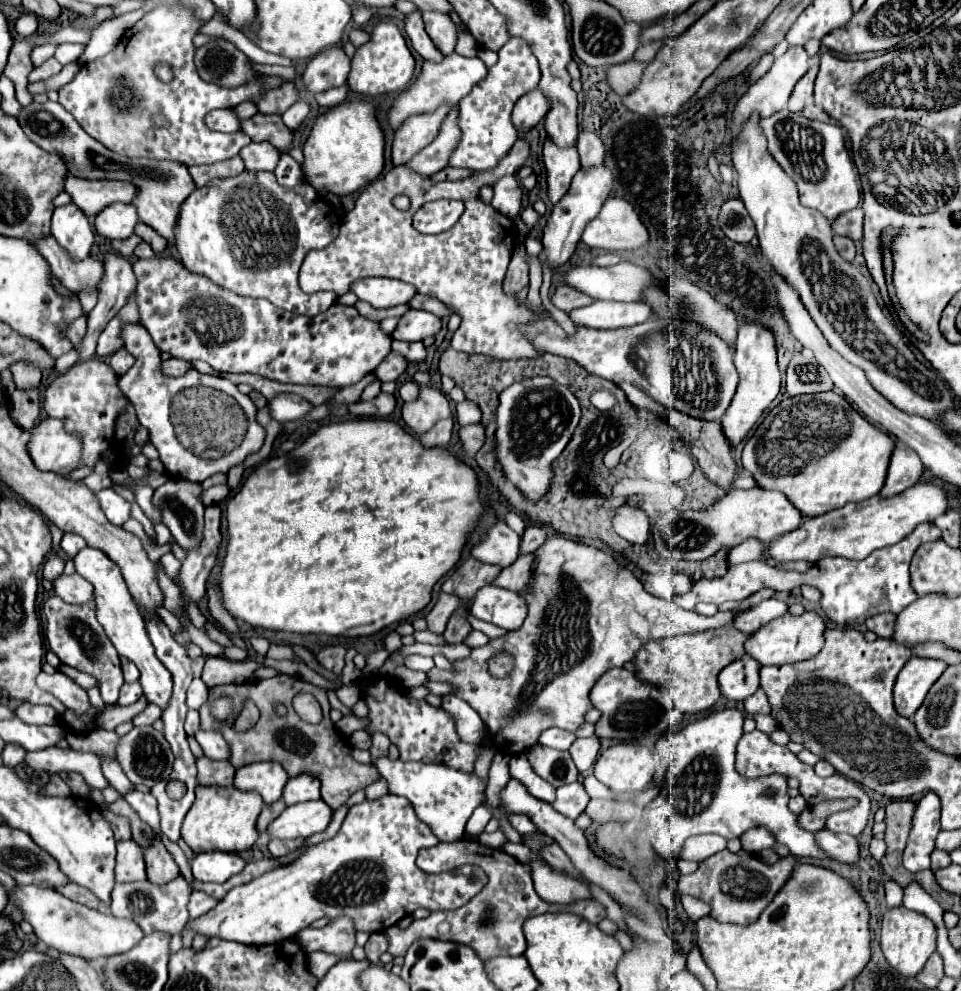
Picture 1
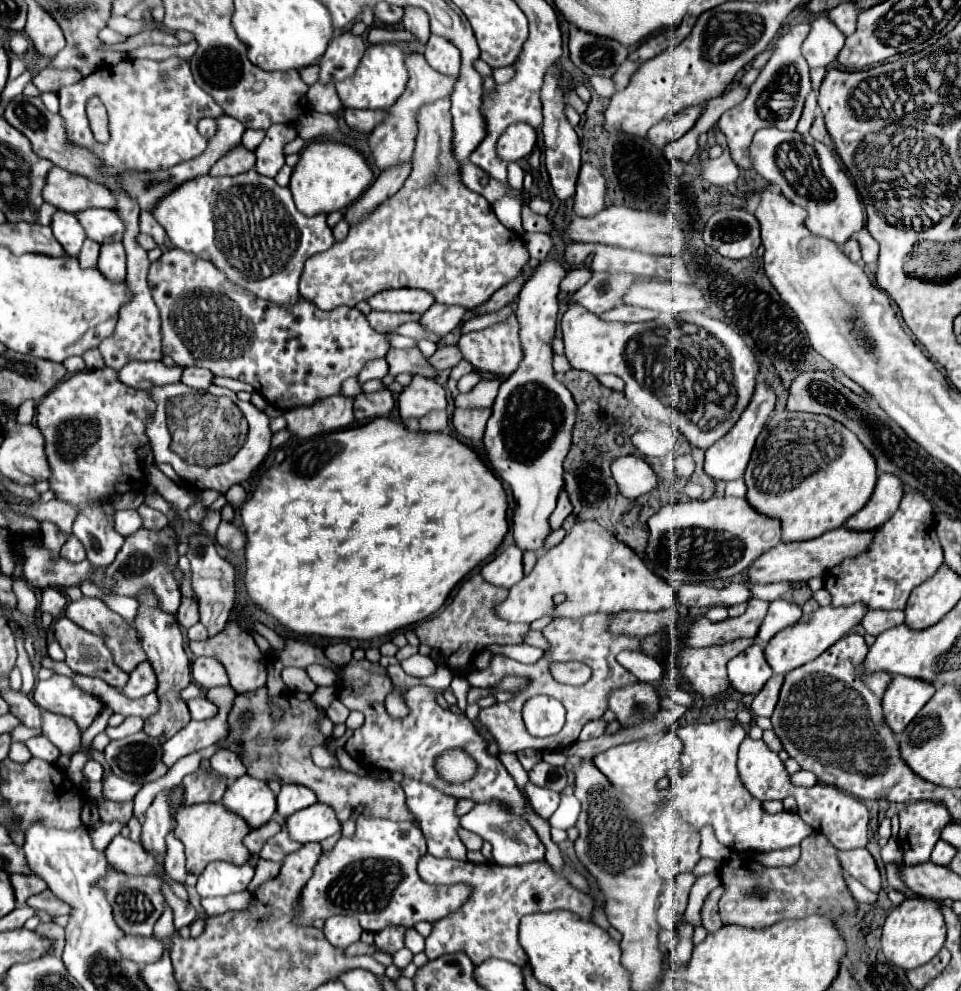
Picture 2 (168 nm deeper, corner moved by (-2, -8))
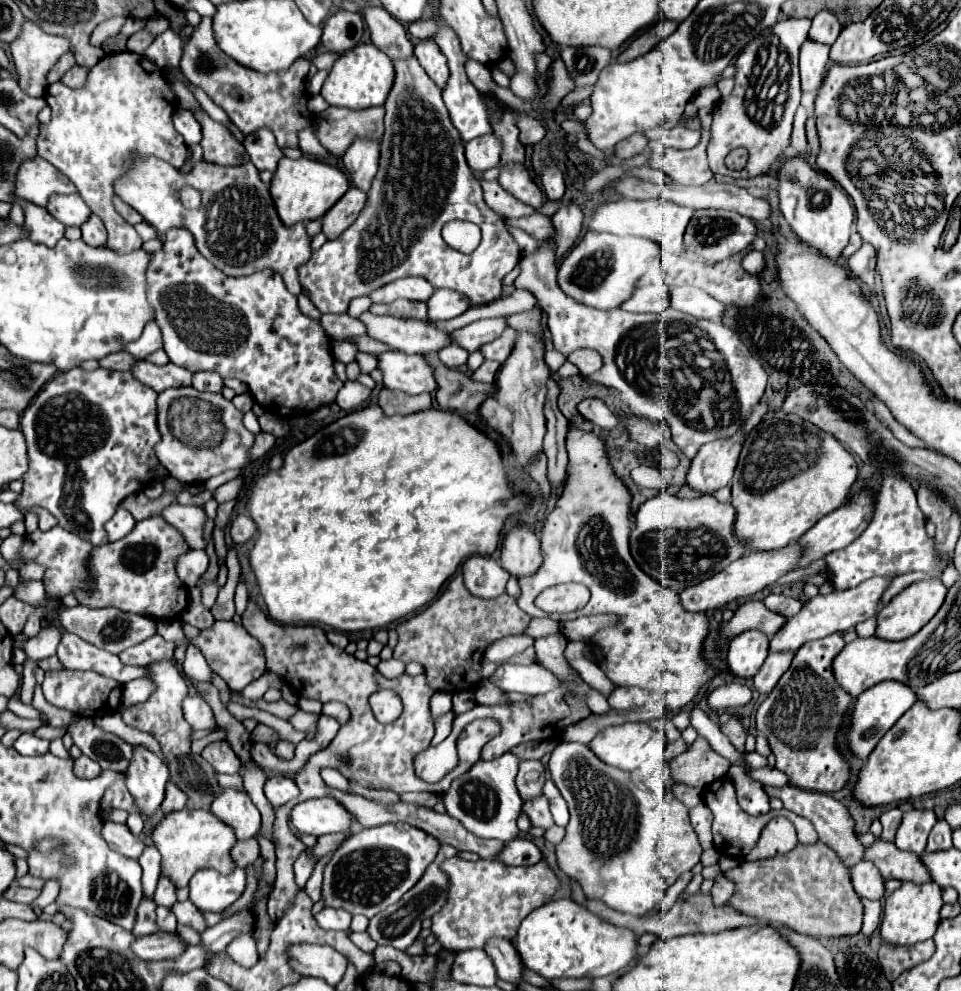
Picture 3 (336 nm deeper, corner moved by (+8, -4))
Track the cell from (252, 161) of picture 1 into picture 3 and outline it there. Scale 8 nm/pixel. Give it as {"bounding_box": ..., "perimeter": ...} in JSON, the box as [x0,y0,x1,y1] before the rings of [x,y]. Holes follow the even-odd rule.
{"bounding_box":[244,128,282,172],"perimeter":[[[260,128],[254,134],[248,134],[244,138],[244,148],[258,170],[276,172],[276,166],[282,158],[282,150],[276,144],[276,136],[268,128]]]}

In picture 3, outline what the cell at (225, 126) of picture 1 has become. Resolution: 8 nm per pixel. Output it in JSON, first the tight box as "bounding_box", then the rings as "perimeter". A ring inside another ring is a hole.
{"bounding_box":[174,108,202,144],"perimeter":[[[178,108],[176,114],[174,114],[174,126],[176,126],[176,130],[184,136],[186,144],[196,144],[196,142],[200,142],[200,138],[202,138],[202,128],[200,128],[200,124],[198,124],[198,120],[194,118],[192,112]]]}

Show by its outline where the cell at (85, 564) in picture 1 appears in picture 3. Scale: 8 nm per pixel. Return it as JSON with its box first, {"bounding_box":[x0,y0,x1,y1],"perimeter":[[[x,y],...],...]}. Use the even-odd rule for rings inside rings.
{"bounding_box":[14,368,160,546],"perimeter":[[[82,368],[58,372],[42,386],[36,398],[32,398],[20,420],[20,430],[28,446],[30,468],[24,474],[22,496],[14,506],[42,506],[58,518],[58,524],[64,530],[88,540],[92,546],[104,546],[108,542],[104,524],[114,516],[118,504],[126,496],[144,490],[158,466],[154,456],[154,444],[160,440],[156,428],[156,396],[158,394],[152,388],[136,382],[130,372],[104,368],[96,368],[92,372]]]}

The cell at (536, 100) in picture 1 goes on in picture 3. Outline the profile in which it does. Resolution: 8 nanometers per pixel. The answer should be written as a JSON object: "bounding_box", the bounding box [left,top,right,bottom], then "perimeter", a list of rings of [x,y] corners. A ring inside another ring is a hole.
{"bounding_box":[466,132,502,170],"perimeter":[[[492,132],[466,142],[466,160],[472,170],[490,170],[498,166],[502,154],[502,140]]]}

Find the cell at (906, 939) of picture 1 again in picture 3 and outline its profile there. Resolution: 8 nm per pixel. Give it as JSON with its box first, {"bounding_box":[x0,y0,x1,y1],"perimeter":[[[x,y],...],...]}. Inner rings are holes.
{"bounding_box":[880,882,942,946],"perimeter":[[[904,882],[898,890],[886,896],[882,922],[880,922],[880,938],[890,946],[910,946],[916,942],[924,942],[934,936],[938,922],[940,922],[940,908],[942,908],[942,888],[936,882],[930,884],[912,884]]]}

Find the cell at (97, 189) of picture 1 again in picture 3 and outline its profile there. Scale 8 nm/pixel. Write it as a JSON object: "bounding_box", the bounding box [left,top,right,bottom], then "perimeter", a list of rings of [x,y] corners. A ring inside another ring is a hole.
{"bounding_box":[16,156,78,206],"perimeter":[[[36,156],[30,162],[22,162],[16,176],[16,196],[36,206],[46,206],[52,194],[78,194],[78,190],[44,158]]]}

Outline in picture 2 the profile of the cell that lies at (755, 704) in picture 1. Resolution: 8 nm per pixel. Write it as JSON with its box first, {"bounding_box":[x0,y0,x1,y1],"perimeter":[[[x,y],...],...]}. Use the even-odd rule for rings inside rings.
{"bounding_box":[752,674,784,716],"perimeter":[[[774,674],[766,682],[766,686],[756,694],[756,698],[752,702],[754,716],[772,716],[772,710],[776,706],[776,700],[778,700],[778,694],[782,688],[782,682],[784,682],[784,674]]]}

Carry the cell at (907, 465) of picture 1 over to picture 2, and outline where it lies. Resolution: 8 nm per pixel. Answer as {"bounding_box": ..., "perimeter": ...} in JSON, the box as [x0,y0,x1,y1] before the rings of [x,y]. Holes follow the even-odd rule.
{"bounding_box":[842,474,904,532],"perimeter":[[[880,474],[876,488],[874,488],[870,500],[866,502],[866,506],[860,512],[856,512],[854,516],[850,516],[842,524],[842,528],[856,530],[856,532],[876,530],[898,510],[898,502],[900,502],[902,494],[904,494],[904,490],[902,490],[900,478],[894,478],[894,474]]]}

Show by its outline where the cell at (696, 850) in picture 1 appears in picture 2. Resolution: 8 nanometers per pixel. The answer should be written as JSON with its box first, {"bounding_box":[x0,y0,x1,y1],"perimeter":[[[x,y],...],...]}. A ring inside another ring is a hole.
{"bounding_box":[700,826,730,862],"perimeter":[[[704,826],[700,830],[700,854],[704,858],[712,858],[712,860],[718,860],[718,862],[728,860],[728,856],[730,856],[730,850],[716,840],[712,826]]]}

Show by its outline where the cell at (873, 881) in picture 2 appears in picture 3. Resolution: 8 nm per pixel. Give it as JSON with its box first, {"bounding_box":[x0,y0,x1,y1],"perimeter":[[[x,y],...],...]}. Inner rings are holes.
{"bounding_box":[850,860,884,900],"perimeter":[[[860,860],[856,866],[852,866],[850,878],[858,896],[870,900],[880,900],[884,896],[884,880],[872,862]]]}

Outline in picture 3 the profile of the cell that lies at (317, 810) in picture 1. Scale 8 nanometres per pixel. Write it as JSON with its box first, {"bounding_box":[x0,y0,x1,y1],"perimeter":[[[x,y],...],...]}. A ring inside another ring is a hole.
{"bounding_box":[290,798,352,836],"perimeter":[[[314,798],[296,804],[292,808],[290,822],[300,834],[322,836],[344,832],[352,824],[352,816],[334,798]]]}

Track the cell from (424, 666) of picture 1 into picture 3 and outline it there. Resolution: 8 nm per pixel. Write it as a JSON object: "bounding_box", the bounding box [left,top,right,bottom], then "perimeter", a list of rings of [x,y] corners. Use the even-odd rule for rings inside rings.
{"bounding_box":[378,658,406,678],"perimeter":[[[392,658],[392,660],[382,660],[382,662],[378,664],[378,670],[380,670],[382,676],[386,676],[386,678],[396,678],[396,676],[404,674],[404,668],[406,668],[406,664],[400,662],[400,660],[396,660],[396,658]]]}

